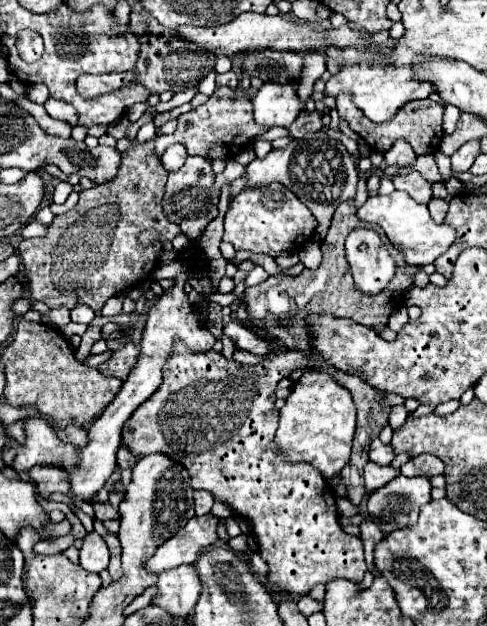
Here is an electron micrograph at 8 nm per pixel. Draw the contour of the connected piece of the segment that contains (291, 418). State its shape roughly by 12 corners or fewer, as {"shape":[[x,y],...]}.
{"shape":[[303,373],[281,409],[277,445],[331,479],[355,435],[351,393]]}

